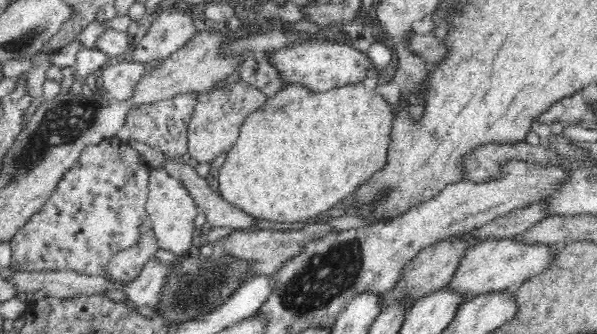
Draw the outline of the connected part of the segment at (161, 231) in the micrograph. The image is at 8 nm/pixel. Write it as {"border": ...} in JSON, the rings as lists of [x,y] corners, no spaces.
{"border":[[[150,168],[149,170],[149,197],[146,203],[148,217],[152,221],[151,230],[157,237],[158,248],[172,251],[175,256],[188,254],[195,249],[197,241],[194,240],[194,219],[200,211],[193,196],[188,189],[165,169]]]}

